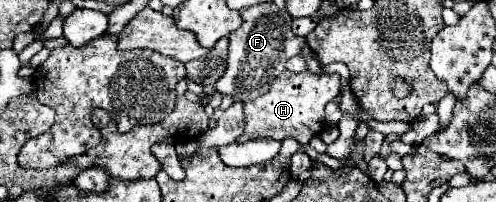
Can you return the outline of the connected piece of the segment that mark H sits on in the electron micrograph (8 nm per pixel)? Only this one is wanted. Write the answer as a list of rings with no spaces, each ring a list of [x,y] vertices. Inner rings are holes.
[[[282,72],[276,76],[270,90],[256,100],[244,104],[244,132],[238,142],[254,140],[254,138],[272,138],[284,140],[294,138],[300,144],[308,144],[312,136],[320,134],[324,126],[324,106],[340,92],[340,76],[338,74],[312,74],[312,72]]]

